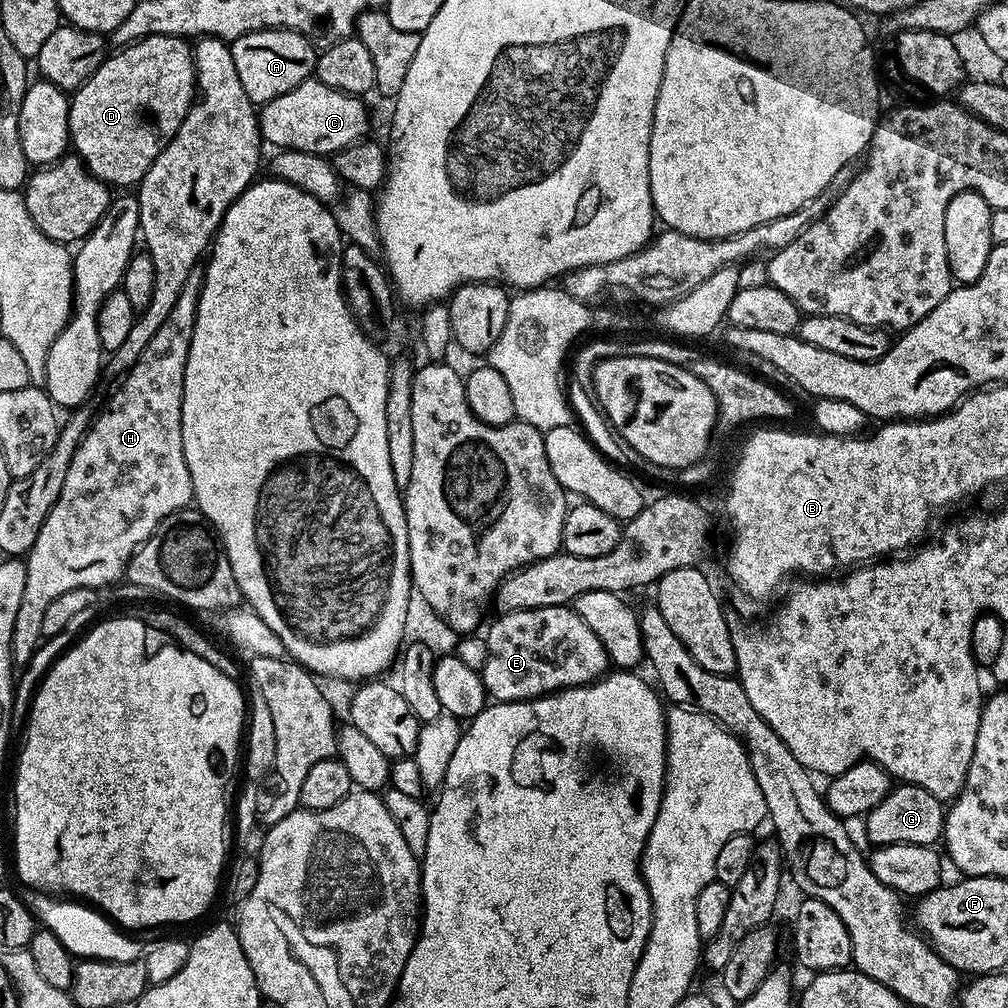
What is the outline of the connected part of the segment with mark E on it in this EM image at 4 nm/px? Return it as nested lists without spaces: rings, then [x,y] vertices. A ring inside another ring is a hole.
[[[571,607],[527,608],[495,618],[486,631],[488,657],[482,670],[484,691],[493,701],[539,700],[565,688],[583,688],[609,671],[604,643]]]

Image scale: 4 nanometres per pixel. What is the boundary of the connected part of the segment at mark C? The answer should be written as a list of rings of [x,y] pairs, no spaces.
[[[315,78],[303,80],[294,90],[274,98],[259,109],[260,135],[276,150],[309,152],[331,157],[369,135],[370,113],[359,96],[347,96]]]

